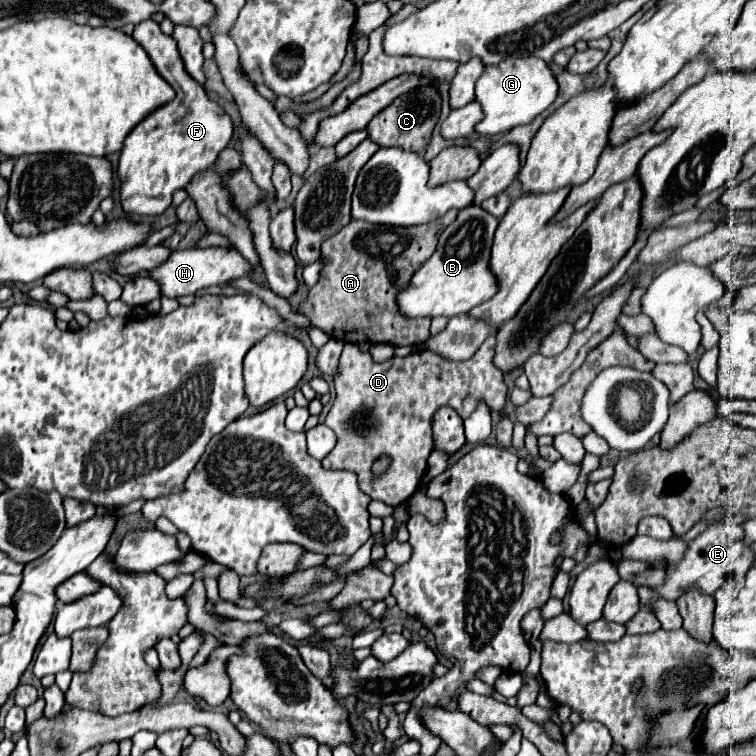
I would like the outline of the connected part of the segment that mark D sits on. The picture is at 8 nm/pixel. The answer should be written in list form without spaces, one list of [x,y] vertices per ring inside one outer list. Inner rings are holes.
[[[490,336],[474,354],[474,358],[466,362],[448,362],[428,350],[418,350],[408,358],[392,356],[384,362],[374,362],[372,356],[368,352],[360,352],[356,344],[344,344],[344,350],[340,356],[340,374],[334,380],[336,400],[324,422],[336,432],[338,444],[336,444],[336,450],[332,450],[332,454],[328,454],[328,458],[322,460],[322,466],[326,470],[354,472],[358,476],[360,490],[368,494],[372,500],[380,500],[388,506],[398,506],[400,502],[408,500],[416,492],[416,488],[420,486],[426,474],[428,456],[432,452],[432,416],[436,414],[438,408],[450,406],[458,412],[460,418],[468,418],[474,412],[480,398],[484,398],[490,410],[502,410],[506,406],[508,388],[502,380],[500,370],[492,362],[494,346],[496,346],[496,336]],[[380,456],[388,456],[390,466],[382,474],[374,474],[372,464]]]

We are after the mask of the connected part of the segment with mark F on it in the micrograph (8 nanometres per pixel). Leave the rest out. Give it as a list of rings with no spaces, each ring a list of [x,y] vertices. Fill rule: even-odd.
[[[154,20],[136,26],[134,40],[146,50],[156,72],[174,88],[176,96],[150,112],[126,136],[116,170],[120,180],[120,204],[126,214],[158,216],[172,204],[172,194],[186,188],[196,172],[214,166],[218,154],[232,140],[234,124],[230,116],[206,96],[204,86],[196,86],[196,82],[184,74],[174,38],[162,34]]]

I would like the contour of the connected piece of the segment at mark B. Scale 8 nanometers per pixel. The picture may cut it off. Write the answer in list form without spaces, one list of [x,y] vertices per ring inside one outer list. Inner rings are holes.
[[[468,206],[468,210],[460,210],[454,224],[444,228],[440,234],[436,252],[412,276],[408,290],[400,292],[400,312],[410,318],[452,318],[456,314],[470,312],[474,306],[492,298],[498,292],[498,280],[490,270],[490,248],[496,226],[498,220],[480,206]]]

